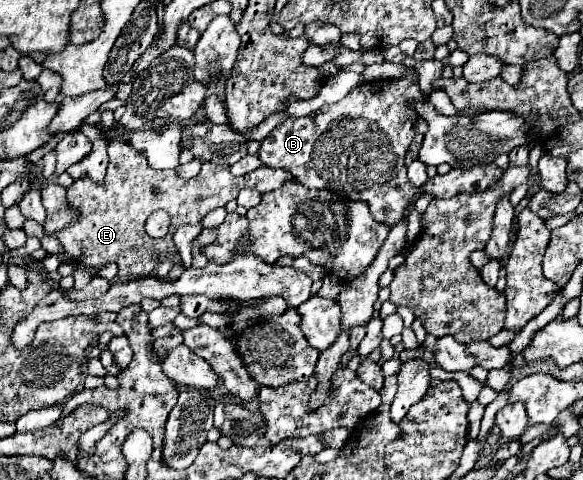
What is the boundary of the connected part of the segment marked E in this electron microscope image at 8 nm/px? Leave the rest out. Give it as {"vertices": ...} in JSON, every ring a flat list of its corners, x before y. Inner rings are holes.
{"vertices":[[114,140,108,146,108,156,110,162,104,184,82,178,74,180,74,184,68,188,68,206,72,210,78,210,78,220,58,232,52,232,52,236,58,238,70,260,78,264,98,268,106,266,108,262,116,262,118,280,122,282,148,276,156,266,152,260,152,252,166,250,170,254,178,254,172,240,178,226,200,224,210,210,236,200,238,192,244,188,256,188,264,194,282,186,286,180,292,180,286,170,274,170,266,166,260,166,258,170,244,176,232,176,226,164,212,162,206,162,196,178,184,180,176,174,176,170,150,168,146,156,134,150,126,140],[154,210,166,210,172,218,168,234,158,240,150,238,144,230,144,222]]}

